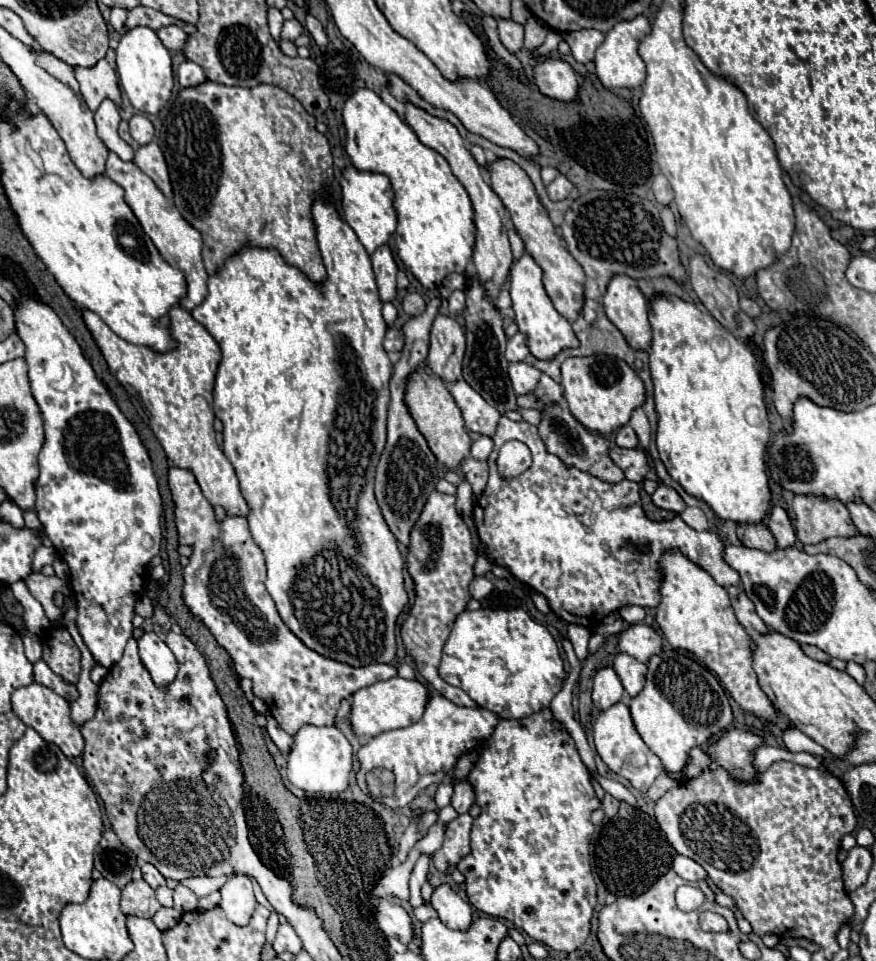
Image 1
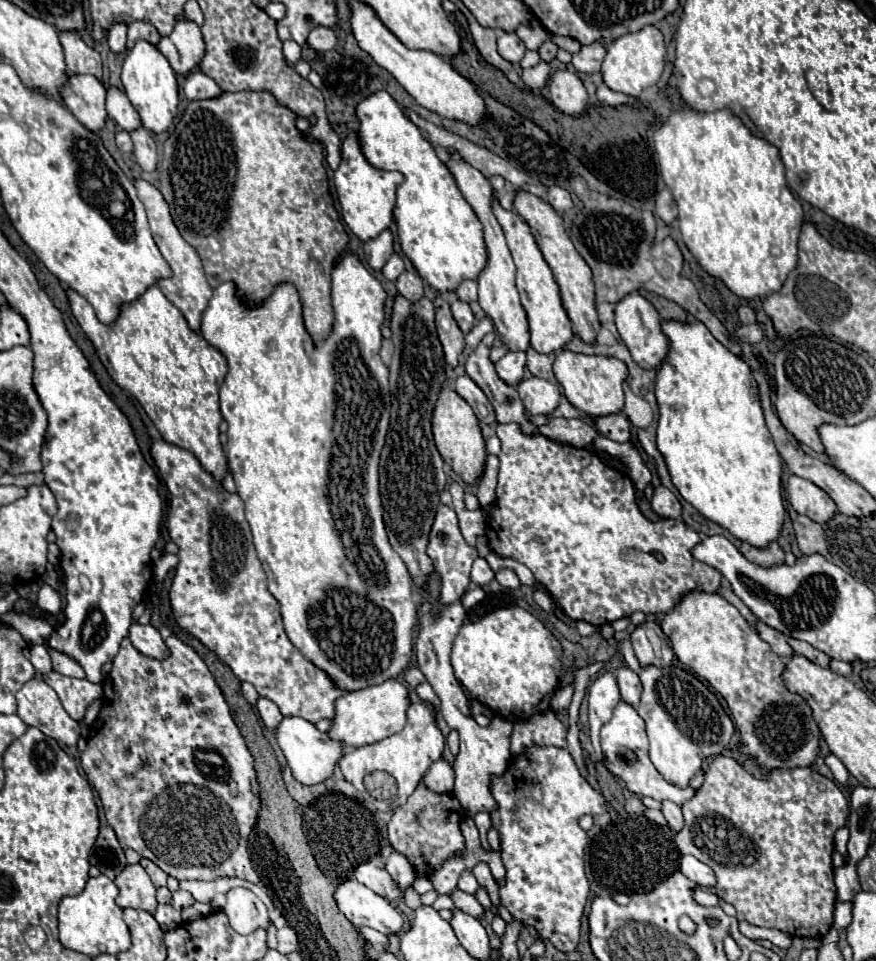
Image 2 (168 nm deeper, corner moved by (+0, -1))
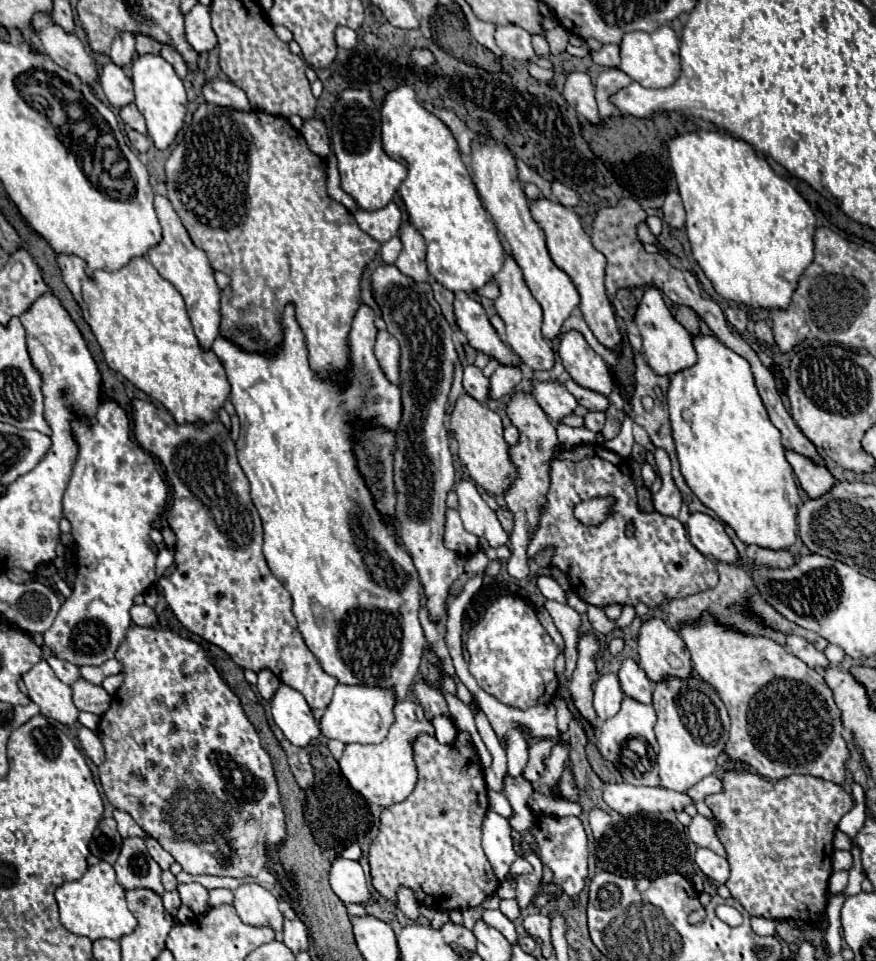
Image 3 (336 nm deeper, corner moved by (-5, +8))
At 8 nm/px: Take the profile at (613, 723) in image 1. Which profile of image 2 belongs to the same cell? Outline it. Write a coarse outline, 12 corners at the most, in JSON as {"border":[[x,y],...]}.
{"border":[[625,701],[601,727],[605,767],[633,793],[683,805],[649,759],[645,723]]}

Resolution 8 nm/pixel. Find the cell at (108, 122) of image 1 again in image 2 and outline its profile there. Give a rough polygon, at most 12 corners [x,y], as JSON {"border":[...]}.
{"border":[[69,75],[63,101],[99,135],[107,89],[93,75]]}

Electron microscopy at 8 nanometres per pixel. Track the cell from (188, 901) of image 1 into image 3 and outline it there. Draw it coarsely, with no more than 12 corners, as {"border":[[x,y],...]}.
{"border":[[178,884],[182,904],[196,916],[210,910],[208,890],[200,884]]}

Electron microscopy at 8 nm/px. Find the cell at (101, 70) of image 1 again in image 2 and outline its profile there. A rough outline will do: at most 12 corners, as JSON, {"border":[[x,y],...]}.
{"border":[[73,31],[59,33],[75,75],[103,81],[101,57]]}

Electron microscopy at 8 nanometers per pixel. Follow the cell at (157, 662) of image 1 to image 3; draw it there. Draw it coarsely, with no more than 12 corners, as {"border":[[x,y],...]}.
{"border":[[146,604],[130,608],[132,622],[154,626],[156,614]]}

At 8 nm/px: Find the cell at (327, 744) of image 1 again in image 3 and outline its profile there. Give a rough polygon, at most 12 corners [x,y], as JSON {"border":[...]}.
{"border":[[280,682],[272,718],[296,746],[320,736],[304,696]]}

